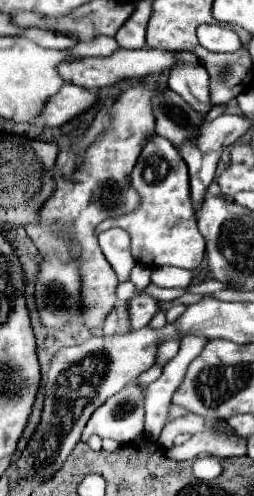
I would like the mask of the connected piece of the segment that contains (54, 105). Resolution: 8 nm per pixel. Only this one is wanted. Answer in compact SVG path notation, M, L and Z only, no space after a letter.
M64 83L56 95L46 99L46 103L38 115L38 121L48 127L60 127L62 123L70 121L72 117L88 111L96 103L96 99L98 97L94 93L90 93L88 89Z

